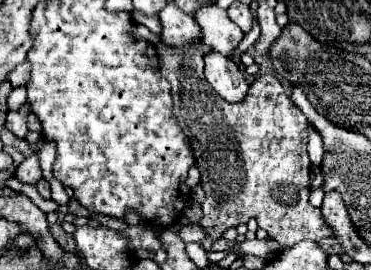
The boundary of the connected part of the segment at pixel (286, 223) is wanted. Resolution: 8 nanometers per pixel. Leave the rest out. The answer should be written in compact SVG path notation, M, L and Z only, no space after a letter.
M160 51L160 71L164 79L172 85L174 115L190 139L196 165L202 175L202 189L206 191L206 201L202 203L204 219L202 227L208 231L208 239L202 241L202 247L210 251L214 239L222 235L224 229L246 223L250 217L258 219L258 225L280 243L280 247L294 245L304 239L320 241L332 237L332 229L324 225L322 211L312 207L308 201L310 195L310 159L306 153L308 145L308 119L286 95L282 83L274 75L260 75L249 86L244 101L228 103L220 99L204 79L204 61L202 55L194 51Z

